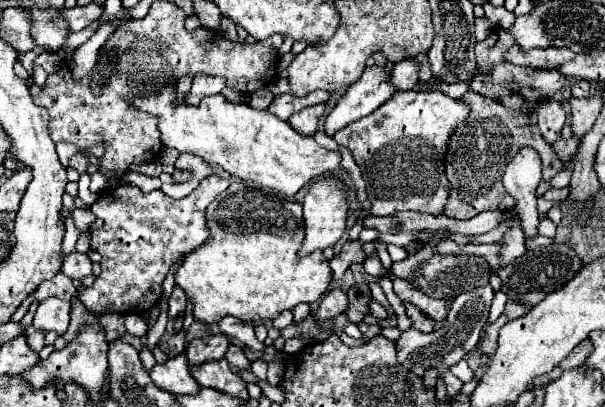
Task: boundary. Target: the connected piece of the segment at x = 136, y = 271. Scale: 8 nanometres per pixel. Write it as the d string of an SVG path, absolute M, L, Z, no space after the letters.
M210 175L182 199L172 199L162 191L144 193L134 185L106 187L90 207L96 221L90 225L90 247L102 255L102 273L92 287L80 287L78 297L90 313L144 313L158 305L162 281L170 267L188 251L208 239L206 209L230 181Z

